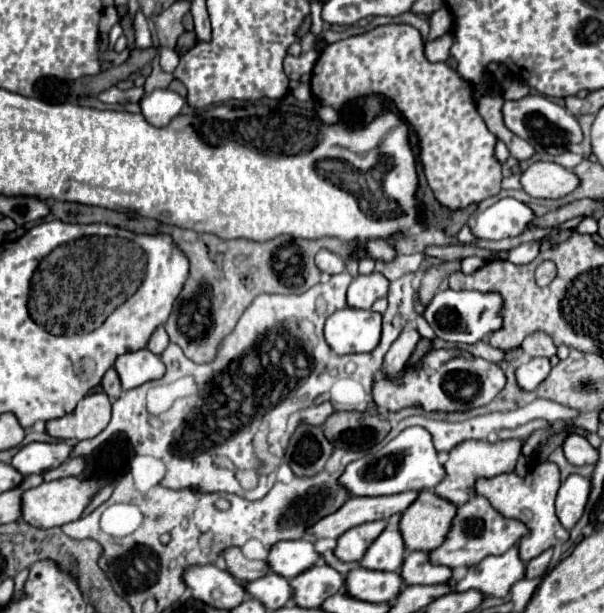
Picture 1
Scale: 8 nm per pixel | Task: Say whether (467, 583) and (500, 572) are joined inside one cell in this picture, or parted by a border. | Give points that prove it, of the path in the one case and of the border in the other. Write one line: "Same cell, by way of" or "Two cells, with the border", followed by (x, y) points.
Same cell, by way of (484, 577)

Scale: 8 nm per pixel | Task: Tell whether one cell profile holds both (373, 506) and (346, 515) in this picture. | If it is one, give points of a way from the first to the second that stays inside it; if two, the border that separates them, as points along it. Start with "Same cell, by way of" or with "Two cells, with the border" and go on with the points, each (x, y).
Same cell, by way of (358, 504)

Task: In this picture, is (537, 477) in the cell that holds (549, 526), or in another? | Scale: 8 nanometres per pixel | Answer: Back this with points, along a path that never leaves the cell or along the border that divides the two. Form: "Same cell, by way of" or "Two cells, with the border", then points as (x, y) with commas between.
Same cell, by way of (543, 512)

